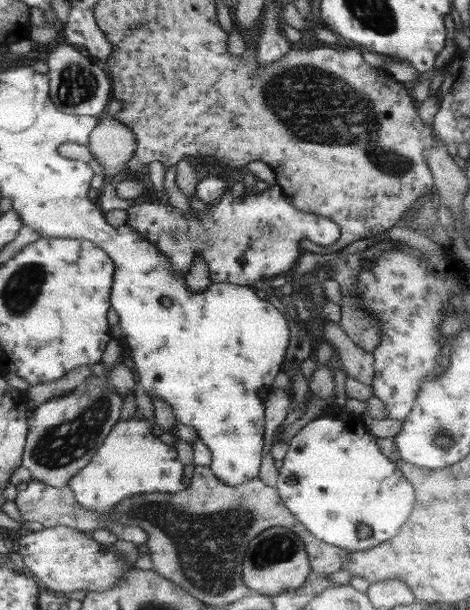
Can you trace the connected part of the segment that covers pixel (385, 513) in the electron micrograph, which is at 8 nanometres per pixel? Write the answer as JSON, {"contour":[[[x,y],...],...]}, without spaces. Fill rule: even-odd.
{"contour":[[[330,408],[319,417],[308,422],[289,442],[289,449],[282,459],[282,467],[279,469],[279,475],[276,482],[277,491],[281,501],[286,505],[286,508],[316,537],[322,540],[322,542],[331,544],[346,549],[347,552],[365,551],[366,549],[378,546],[385,540],[390,540],[392,536],[398,534],[400,526],[406,522],[406,518],[409,517],[410,512],[414,508],[414,488],[410,484],[409,480],[402,474],[402,471],[396,466],[393,460],[387,458],[387,456],[381,451],[378,446],[377,438],[370,434],[365,427],[365,418],[357,417],[343,410],[337,410]],[[290,476],[296,476],[298,483],[294,485],[288,484],[287,480]],[[358,524],[367,524],[373,530],[373,535],[366,538],[360,538],[357,535],[356,528]]]}

